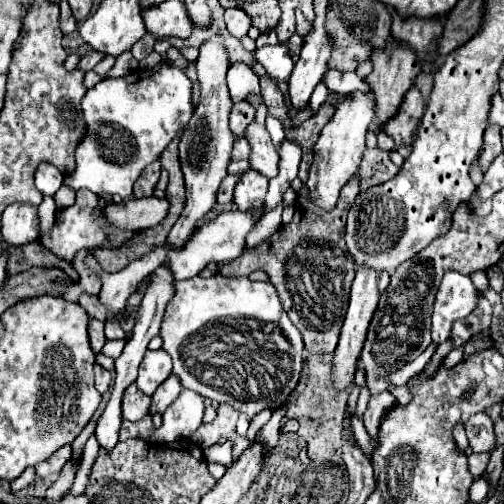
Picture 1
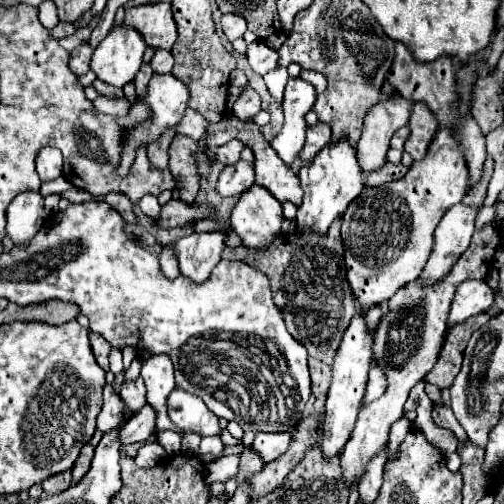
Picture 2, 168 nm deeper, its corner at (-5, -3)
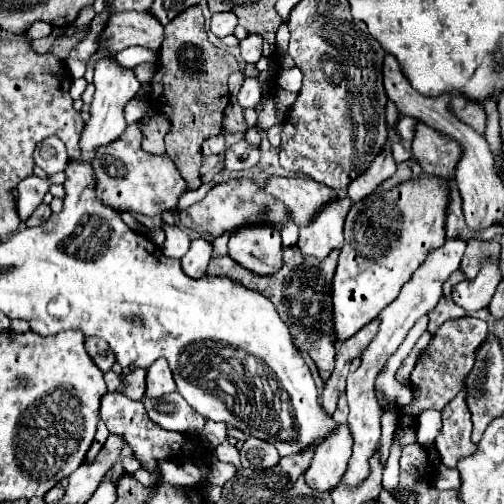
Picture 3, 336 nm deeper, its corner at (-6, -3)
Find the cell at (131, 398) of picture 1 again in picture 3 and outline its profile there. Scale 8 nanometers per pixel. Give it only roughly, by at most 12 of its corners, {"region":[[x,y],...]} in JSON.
{"region":[[133,369],[123,379],[123,395],[141,401],[145,369]]}

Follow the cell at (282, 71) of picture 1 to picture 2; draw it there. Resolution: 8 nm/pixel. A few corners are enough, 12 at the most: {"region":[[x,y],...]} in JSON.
{"region":[[264,41],[246,49],[250,67],[266,75],[278,67],[278,53]]}

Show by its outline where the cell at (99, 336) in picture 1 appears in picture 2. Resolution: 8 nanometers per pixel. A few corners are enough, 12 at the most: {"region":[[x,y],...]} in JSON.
{"region":[[90,333],[90,345],[98,365],[108,371],[110,343]]}

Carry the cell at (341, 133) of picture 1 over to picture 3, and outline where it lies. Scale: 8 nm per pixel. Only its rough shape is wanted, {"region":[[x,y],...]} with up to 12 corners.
{"region":[[349,195],[325,203],[299,229],[303,255],[323,259],[343,247]]}

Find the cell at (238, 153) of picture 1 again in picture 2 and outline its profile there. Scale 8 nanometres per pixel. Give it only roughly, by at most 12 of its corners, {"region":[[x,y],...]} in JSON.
{"region":[[232,139],[214,151],[220,163],[230,165],[240,159],[244,149]]}

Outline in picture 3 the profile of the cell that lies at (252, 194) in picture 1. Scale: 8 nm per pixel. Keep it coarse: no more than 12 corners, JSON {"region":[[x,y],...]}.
{"region":[[243,225],[229,255],[257,275],[279,271],[281,231]]}

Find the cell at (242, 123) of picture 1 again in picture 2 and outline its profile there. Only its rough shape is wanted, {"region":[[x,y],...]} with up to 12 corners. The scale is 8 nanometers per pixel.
{"region":[[246,87],[232,111],[242,121],[260,111],[260,97]]}

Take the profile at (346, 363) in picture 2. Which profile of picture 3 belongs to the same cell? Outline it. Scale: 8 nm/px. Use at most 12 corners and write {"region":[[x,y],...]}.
{"region":[[337,425],[317,447],[305,481],[333,489],[351,457],[351,429]]}

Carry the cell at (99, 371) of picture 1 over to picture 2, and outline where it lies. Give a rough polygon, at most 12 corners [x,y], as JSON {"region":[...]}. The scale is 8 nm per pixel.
{"region":[[112,385],[104,387],[104,405],[96,427],[110,431],[134,413]]}

